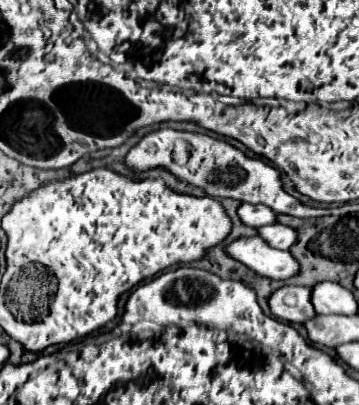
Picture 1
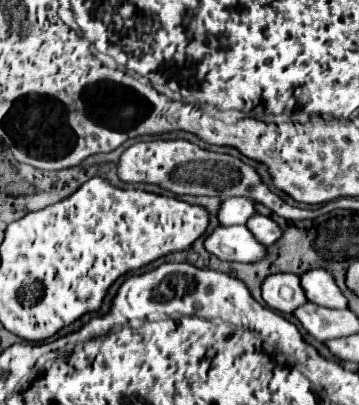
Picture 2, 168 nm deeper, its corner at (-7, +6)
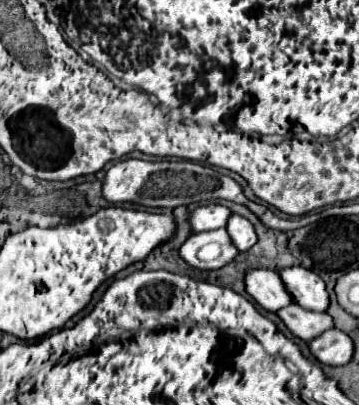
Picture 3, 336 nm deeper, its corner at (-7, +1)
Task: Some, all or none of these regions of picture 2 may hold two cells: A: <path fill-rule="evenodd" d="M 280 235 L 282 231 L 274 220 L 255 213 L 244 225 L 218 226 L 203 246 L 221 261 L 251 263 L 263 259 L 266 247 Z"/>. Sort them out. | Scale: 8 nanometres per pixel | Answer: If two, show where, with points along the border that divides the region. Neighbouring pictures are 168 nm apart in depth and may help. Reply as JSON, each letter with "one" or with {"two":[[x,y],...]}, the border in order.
{"A":{"two":[[244,224],[247,230],[265,247]]}}

